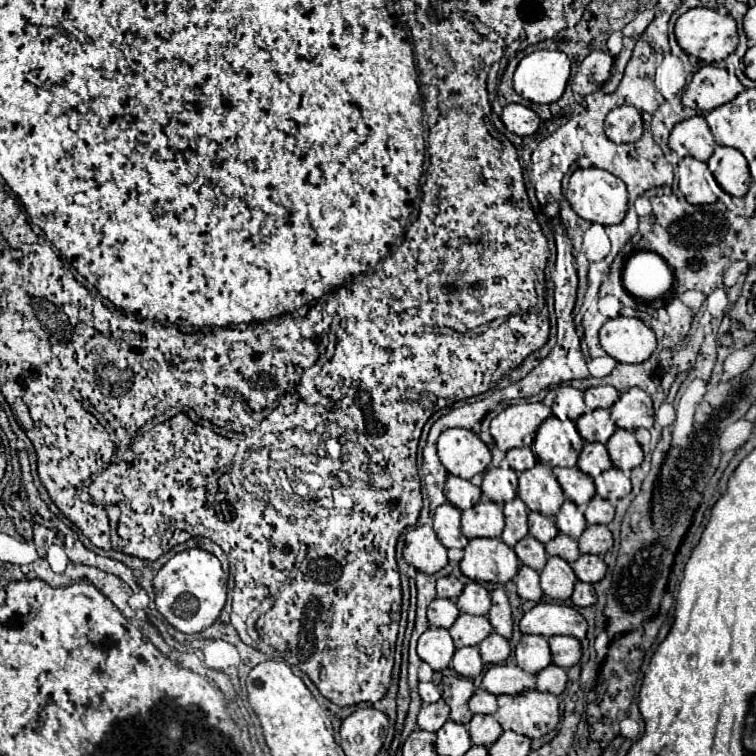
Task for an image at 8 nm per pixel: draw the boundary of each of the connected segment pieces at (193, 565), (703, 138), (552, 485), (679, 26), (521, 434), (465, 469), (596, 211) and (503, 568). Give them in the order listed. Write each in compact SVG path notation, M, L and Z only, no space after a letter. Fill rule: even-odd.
M185 549L171 557L155 575L155 607L181 633L201 633L219 619L227 598L227 579L228 574L213 553L203 549Z
M695 115L675 125L669 137L669 147L681 157L691 155L699 161L707 161L713 155L715 139L709 131L707 121L701 115Z
M537 463L519 475L519 499L531 509L553 517L565 501L563 489L557 483L551 467Z
M697 7L697 9L689 9L687 13L683 13L675 23L675 39L685 53L697 57L703 63L723 61L727 55L731 55L735 51L735 47L739 43L737 25L733 21L733 17L707 9L707 7Z
M515 403L491 421L491 435L501 451L531 447L537 427L551 415L543 403Z
M445 429L437 439L437 453L449 475L471 479L491 463L487 445L469 429Z
M597 167L577 169L569 179L565 197L579 217L583 217L585 221L591 221L591 223L601 223L601 225L621 223L627 213L627 201L629 201L625 183L619 177L611 175L609 171L597 169Z
M471 539L463 551L461 573L475 581L507 583L521 567L515 551L501 539Z

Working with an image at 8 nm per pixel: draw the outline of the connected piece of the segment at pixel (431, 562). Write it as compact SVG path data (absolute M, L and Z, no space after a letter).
M421 525L405 535L403 557L425 575L433 575L447 565L447 549L437 539L433 525Z

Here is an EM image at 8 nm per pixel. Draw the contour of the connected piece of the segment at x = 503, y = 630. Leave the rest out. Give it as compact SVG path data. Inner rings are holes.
M495 589L493 591L493 605L489 609L489 621L493 625L493 629L509 639L511 637L511 629L513 629L513 619L511 619L511 607L509 607L509 599L505 595L503 589Z

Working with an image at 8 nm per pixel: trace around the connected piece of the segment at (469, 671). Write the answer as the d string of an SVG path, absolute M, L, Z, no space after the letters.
M469 647L469 649L457 649L451 661L453 669L463 675L463 677L475 677L483 671L483 661L479 655L479 647Z

